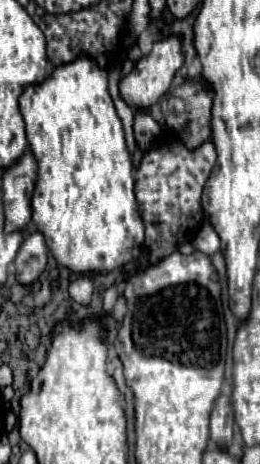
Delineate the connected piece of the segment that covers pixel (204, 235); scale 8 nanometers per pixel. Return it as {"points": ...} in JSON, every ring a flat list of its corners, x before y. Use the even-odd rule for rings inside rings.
{"points":[[205,220,205,222,199,226,199,230,195,232,191,244,193,244,199,252,211,256,211,254,215,254,215,252,219,250,219,236,217,236,217,232,211,228,211,224]]}

